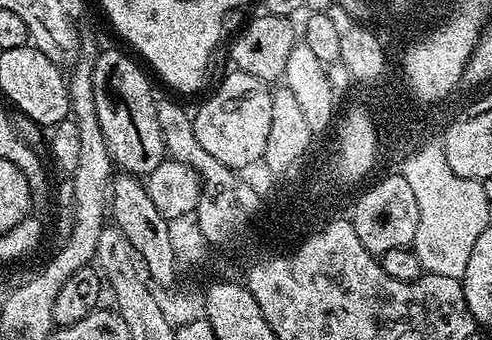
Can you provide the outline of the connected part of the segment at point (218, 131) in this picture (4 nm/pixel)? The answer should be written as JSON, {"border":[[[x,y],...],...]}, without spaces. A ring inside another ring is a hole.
{"border":[[[231,72],[231,75],[208,96],[199,111],[194,111],[193,121],[197,144],[209,152],[221,164],[239,172],[242,166],[258,163],[265,152],[265,140],[269,140],[271,119],[271,95],[268,83],[248,74]]]}

